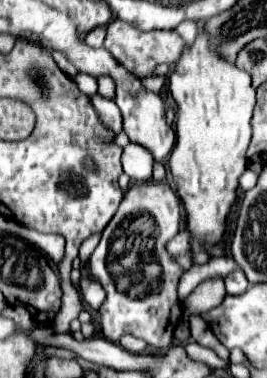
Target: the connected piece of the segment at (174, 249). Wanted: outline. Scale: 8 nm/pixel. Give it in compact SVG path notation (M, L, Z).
M181 229L169 243L167 243L167 251L169 255L183 267L183 271L191 269L191 237L185 229Z

